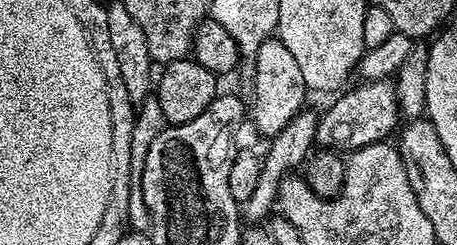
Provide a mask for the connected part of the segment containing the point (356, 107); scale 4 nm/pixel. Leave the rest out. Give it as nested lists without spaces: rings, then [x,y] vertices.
[[[388,78],[370,79],[358,84],[358,87],[353,87],[350,91],[342,90],[336,96],[338,99],[325,112],[320,112],[317,120],[316,146],[318,148],[332,149],[338,153],[357,151],[372,143],[388,140],[398,130],[398,84]]]

